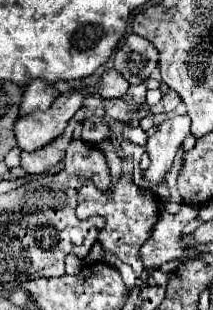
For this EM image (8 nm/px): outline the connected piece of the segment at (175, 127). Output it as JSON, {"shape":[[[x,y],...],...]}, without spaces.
{"shape":[[[179,115],[175,119],[167,119],[157,127],[157,133],[147,141],[147,153],[151,157],[151,165],[145,171],[145,177],[155,185],[159,183],[169,167],[173,165],[175,153],[181,147],[183,139],[189,135],[191,119],[189,115]]]}

